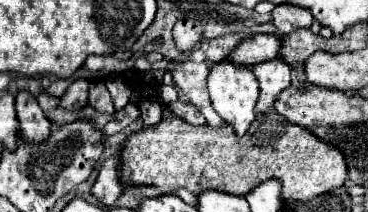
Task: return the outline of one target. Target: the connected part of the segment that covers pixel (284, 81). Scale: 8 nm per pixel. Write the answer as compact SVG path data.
M275 57L273 61L253 65L253 75L261 85L261 95L255 109L259 113L265 113L273 109L277 95L291 87L291 69L287 63L281 63L281 57Z

